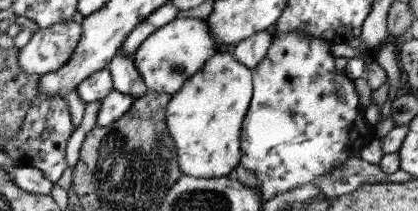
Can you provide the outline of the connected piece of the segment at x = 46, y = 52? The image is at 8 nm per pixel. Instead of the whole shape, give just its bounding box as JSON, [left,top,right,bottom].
[17,19,82,76]

